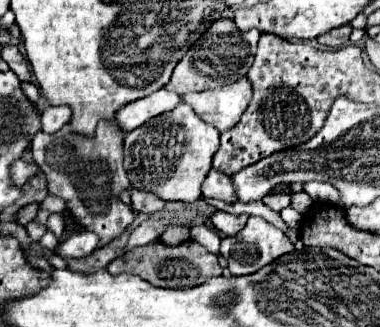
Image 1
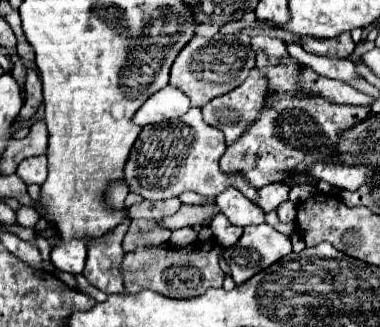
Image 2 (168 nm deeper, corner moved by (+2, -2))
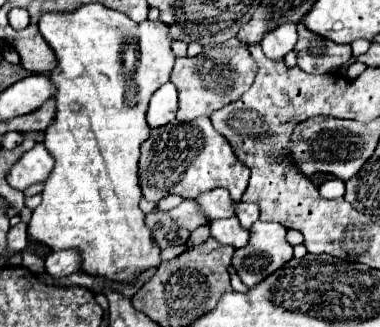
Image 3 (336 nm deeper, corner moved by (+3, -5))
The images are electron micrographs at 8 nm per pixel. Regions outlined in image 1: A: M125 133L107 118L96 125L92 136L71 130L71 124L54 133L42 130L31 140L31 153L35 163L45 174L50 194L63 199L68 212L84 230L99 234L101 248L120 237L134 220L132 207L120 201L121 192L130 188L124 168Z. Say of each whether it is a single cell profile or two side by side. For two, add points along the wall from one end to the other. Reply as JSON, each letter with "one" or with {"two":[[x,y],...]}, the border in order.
{"A":"one"}

